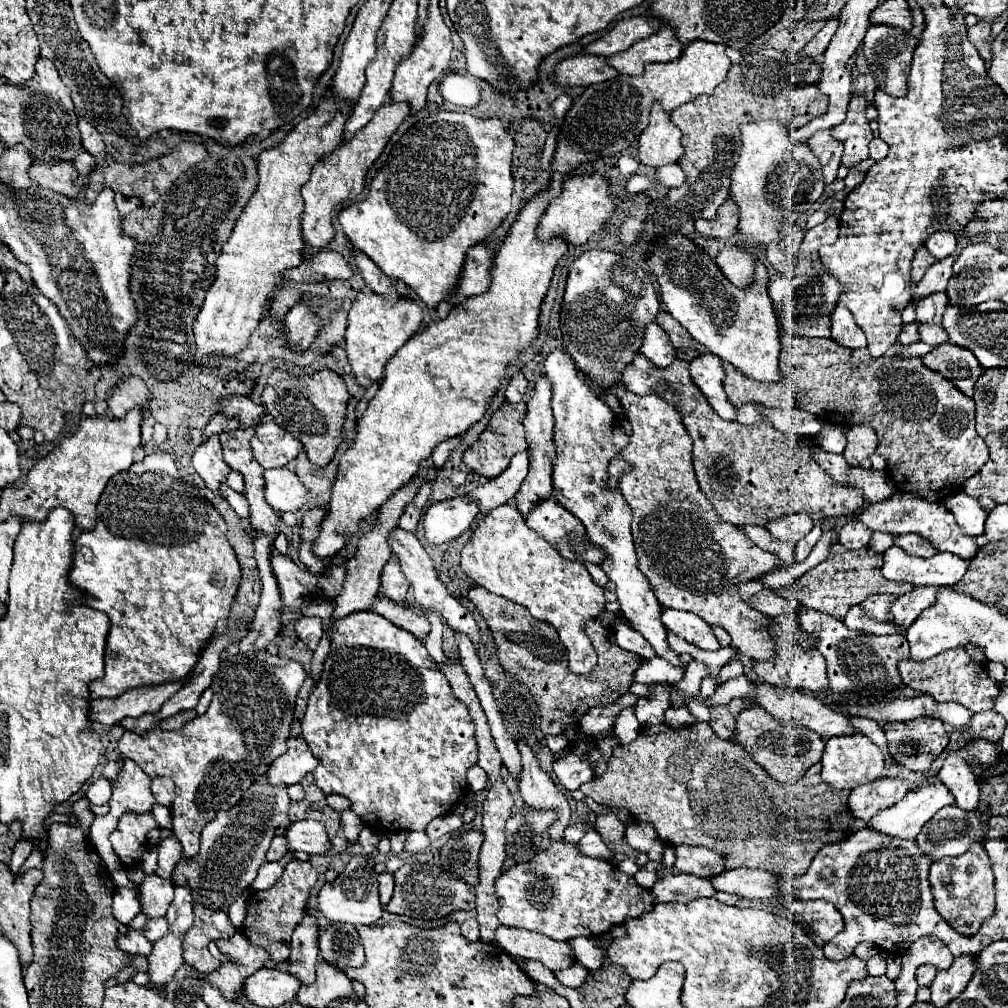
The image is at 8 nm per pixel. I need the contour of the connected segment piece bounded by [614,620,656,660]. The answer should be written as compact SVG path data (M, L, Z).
M616 620L614 634L616 634L618 646L622 646L624 650L630 650L630 652L638 654L638 656L640 656L640 658L644 658L644 660L646 660L646 658L656 656L656 652L654 652L654 648L650 646L650 642L646 642L646 638L644 638L638 630L630 628L628 624L624 624L624 622Z

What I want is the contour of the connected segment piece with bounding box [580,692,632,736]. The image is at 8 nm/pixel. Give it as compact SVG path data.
M624 692L618 702L596 706L596 708L592 708L588 714L584 714L582 720L580 720L582 732L588 734L588 736L598 736L600 732L614 730L614 722L616 722L616 718L618 718L620 710L622 710L624 706L630 706L630 696L632 696L630 692Z

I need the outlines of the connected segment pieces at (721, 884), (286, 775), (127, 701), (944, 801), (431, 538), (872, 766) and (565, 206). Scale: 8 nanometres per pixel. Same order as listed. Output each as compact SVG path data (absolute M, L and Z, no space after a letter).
M736 868L726 870L718 876L710 878L710 884L714 890L736 894L744 900L760 900L760 898L772 898L778 894L776 874L764 872L764 870L748 870L748 868Z
M290 738L288 740L288 750L280 758L276 758L268 772L266 778L272 786L290 786L294 782L300 782L308 772L316 768L316 758L310 754L310 748L306 740L300 738Z
M174 682L170 686L146 686L142 690L128 690L126 694L114 700L92 700L90 702L90 722L96 728L112 728L120 724L126 716L142 716L142 714L156 714L162 704L178 692L182 682Z
M938 778L924 780L920 786L916 786L914 790L910 790L900 802L896 802L894 806L882 810L878 816L874 816L874 818L868 822L868 828L870 828L870 830L876 830L876 832L880 832L880 834L892 836L892 838L914 840L916 834L918 834L918 830L920 830L942 806L948 806L948 804L954 804L954 796L948 792L948 788L946 788Z
M464 496L434 502L424 514L424 534L428 544L440 546L448 540L458 538L472 526L476 516L478 506L474 506L474 502L468 502Z
M856 732L850 736L832 736L826 740L826 748L822 754L822 780L838 790L854 790L856 786L870 784L884 776L884 756L880 748L864 734Z
M594 174L594 176L572 176L564 186L562 192L548 204L542 220L536 228L536 236L542 242L552 238L562 238L568 244L584 244L614 212L614 200L608 192L608 182Z

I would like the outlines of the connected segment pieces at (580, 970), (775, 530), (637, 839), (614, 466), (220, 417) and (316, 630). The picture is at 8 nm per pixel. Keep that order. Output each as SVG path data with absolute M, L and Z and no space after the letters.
M574 962L574 964L572 964L570 968L566 968L566 970L556 972L558 982L560 982L560 984L566 984L566 986L570 986L570 988L582 986L582 982L586 980L586 976L588 976L588 970L586 970L582 964L578 964L578 962Z
M782 516L766 524L766 528L774 538L788 540L788 542L802 540L812 530L812 526L814 526L814 520L810 516Z
M632 822L626 828L626 842L639 853L648 854L656 864L663 865L664 842L658 838L658 834L654 834L652 826L646 826L644 822Z
M614 458L614 460L610 462L608 470L610 470L608 484L610 484L612 488L616 488L616 486L618 486L618 480L620 480L620 476L622 476L622 474L628 470L628 466L626 466L626 462L622 462L622 458Z
M214 414L210 424L204 426L204 434L220 434L220 432L230 432L230 430L236 430L240 426L238 420L232 420L232 418L226 418L224 414Z
M300 616L294 624L298 638L310 648L314 650L322 638L324 632L324 622L320 618L310 618L310 616Z

